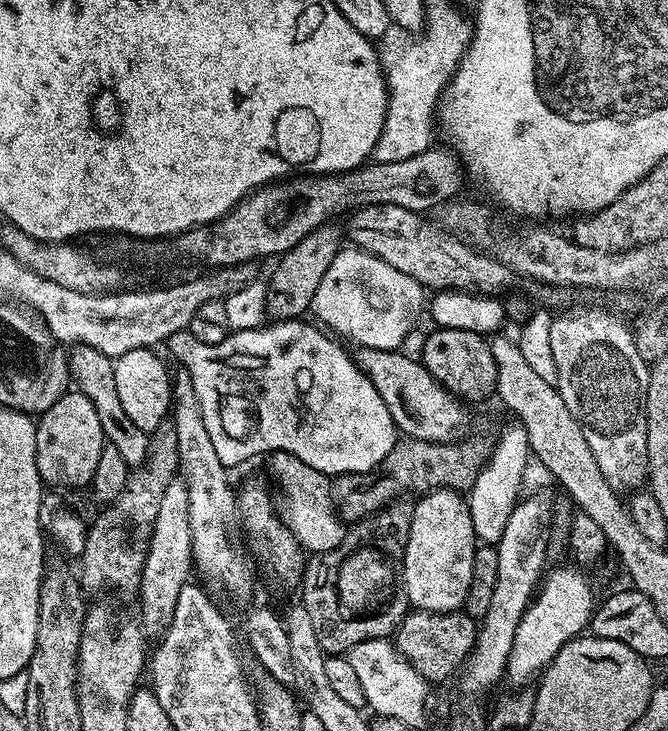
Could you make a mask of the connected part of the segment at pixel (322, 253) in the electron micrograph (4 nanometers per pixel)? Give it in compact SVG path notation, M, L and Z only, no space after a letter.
M327 224L316 228L298 246L292 247L277 259L278 264L271 278L268 278L267 313L273 319L295 319L304 314L302 312L307 306L309 309L321 278L328 272L328 268L340 252L340 238L333 226Z

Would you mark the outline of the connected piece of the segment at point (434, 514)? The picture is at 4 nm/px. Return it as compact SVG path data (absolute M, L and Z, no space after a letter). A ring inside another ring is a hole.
M459 491L429 492L412 504L412 521L402 561L402 588L413 609L435 614L465 607L478 541L469 501ZM470 508L470 509L468 509Z

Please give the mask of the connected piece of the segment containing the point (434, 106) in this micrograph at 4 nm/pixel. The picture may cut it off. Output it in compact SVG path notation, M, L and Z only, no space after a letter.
M452 6L446 8L427 7L422 33L407 32L404 28L393 25L379 37L378 52L383 57L382 67L386 73L389 94L387 118L384 120L383 133L379 142L376 143L374 153L375 159L379 163L389 164L390 162L405 161L406 158L425 152L431 147L432 134L434 130L436 131L435 114L438 110L439 99L471 39L471 27L464 24L461 14Z

